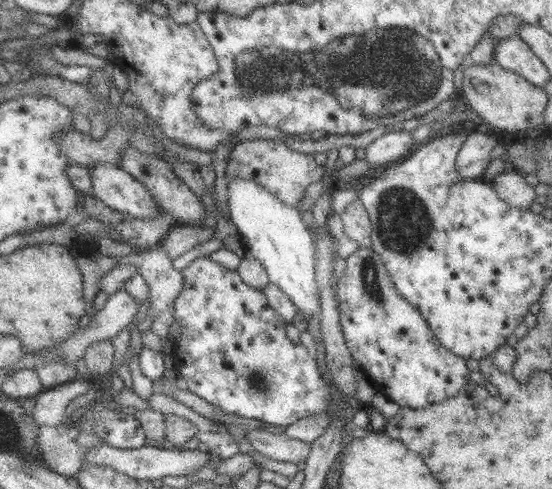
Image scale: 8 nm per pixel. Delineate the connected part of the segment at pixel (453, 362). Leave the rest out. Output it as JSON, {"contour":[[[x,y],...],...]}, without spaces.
{"contour":[[[359,247],[345,262],[335,291],[339,322],[352,359],[377,392],[385,392],[400,407],[423,408],[455,396],[470,383],[466,358],[440,345],[417,309],[397,292],[377,253]]]}

